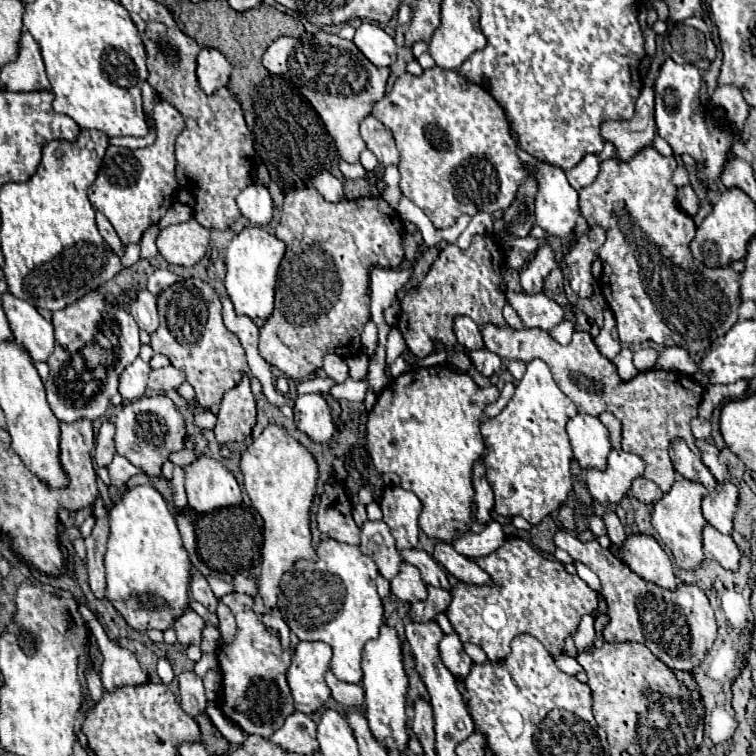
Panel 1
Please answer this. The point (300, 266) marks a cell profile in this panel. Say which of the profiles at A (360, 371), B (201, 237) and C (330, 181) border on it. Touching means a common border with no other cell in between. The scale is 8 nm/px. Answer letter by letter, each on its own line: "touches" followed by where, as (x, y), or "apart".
A: touches (353, 354)
B: apart
C: touches (326, 198)

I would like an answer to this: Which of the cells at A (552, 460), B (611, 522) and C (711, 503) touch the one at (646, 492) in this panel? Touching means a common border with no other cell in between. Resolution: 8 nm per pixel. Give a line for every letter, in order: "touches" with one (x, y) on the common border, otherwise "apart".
A: apart
B: apart
C: apart

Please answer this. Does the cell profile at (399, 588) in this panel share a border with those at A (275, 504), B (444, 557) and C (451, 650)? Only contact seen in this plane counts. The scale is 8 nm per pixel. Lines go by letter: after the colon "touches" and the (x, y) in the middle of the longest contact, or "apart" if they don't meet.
A: apart
B: apart
C: apart

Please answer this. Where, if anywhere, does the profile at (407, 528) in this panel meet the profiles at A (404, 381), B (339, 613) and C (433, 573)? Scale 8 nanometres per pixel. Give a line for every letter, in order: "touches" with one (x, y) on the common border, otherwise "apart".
A: touches (419, 500)
B: apart
C: touches (407, 548)

